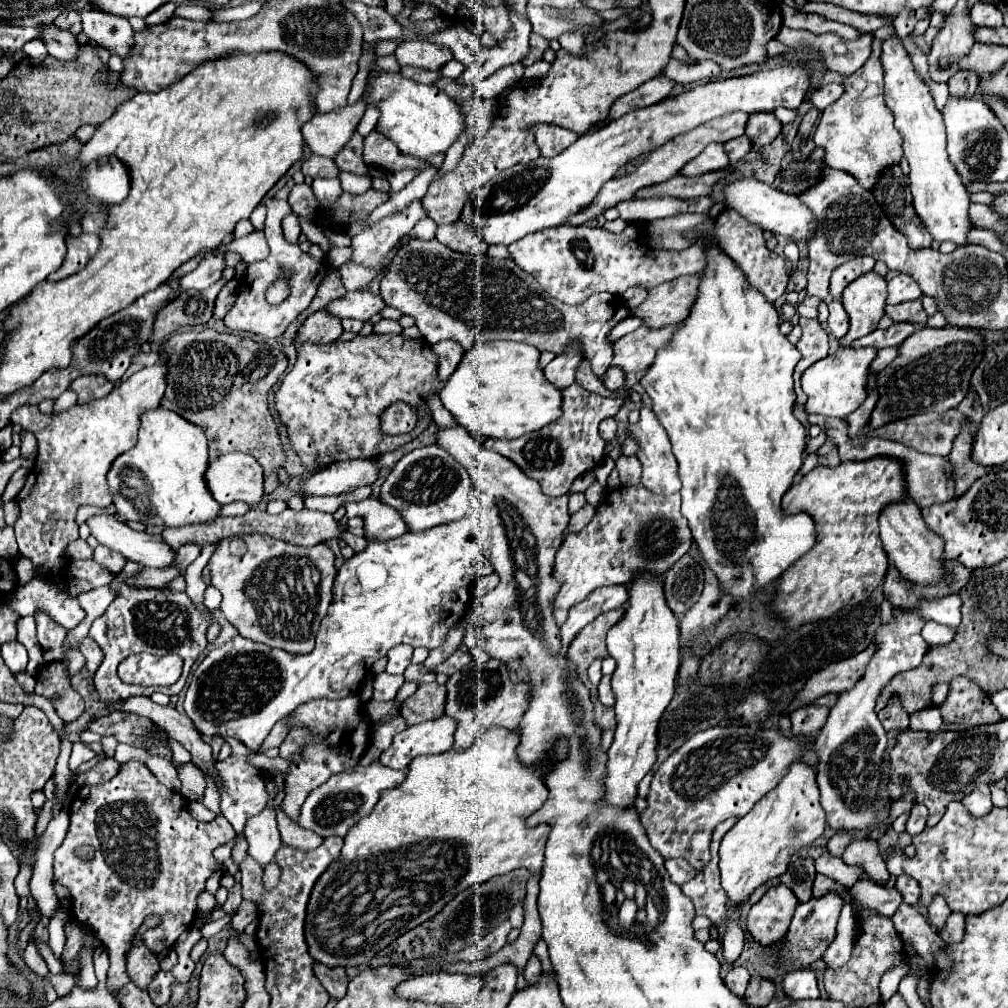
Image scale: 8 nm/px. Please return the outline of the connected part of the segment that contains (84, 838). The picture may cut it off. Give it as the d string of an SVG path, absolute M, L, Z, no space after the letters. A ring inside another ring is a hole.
M142 762L122 764L112 780L90 786L86 800L74 800L70 804L70 828L64 842L54 852L54 882L70 890L74 902L72 916L86 928L94 930L94 934L106 948L110 958L106 988L110 994L116 996L130 982L126 974L126 954L134 940L140 940L152 954L174 948L180 934L192 924L198 912L196 900L206 890L206 880L216 870L216 860L212 852L218 846L232 842L234 836L236 832L224 816L218 816L212 822L194 820L188 812L188 802L184 800L184 796L160 784ZM82 844L94 846L92 862L84 862L74 856L74 850ZM150 914L162 916L162 924L138 936L140 924Z

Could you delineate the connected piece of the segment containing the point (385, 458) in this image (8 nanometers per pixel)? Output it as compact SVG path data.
M400 446L400 448L396 448L394 452L388 452L388 454L378 456L376 460L380 462L380 466L382 466L382 468L392 468L392 466L394 466L394 464L404 456L404 454L406 454L406 448L402 448L402 446Z

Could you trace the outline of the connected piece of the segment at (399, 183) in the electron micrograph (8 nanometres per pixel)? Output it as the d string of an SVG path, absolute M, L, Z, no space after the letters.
M404 168L404 170L400 170L400 172L392 172L392 174L388 174L388 180L390 180L390 186L392 186L392 190L390 190L390 194L394 194L394 192L398 192L398 190L402 190L412 178L416 176L416 172L412 170L412 168Z

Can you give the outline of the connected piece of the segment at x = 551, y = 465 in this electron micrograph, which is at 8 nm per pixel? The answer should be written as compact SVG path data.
M572 384L566 390L562 390L562 412L564 414L556 422L532 434L524 434L522 438L516 438L516 440L488 438L484 446L516 462L524 474L528 474L542 486L544 494L562 496L568 492L568 488L580 474L594 470L604 460L606 442L598 434L598 424L604 418L614 418L622 404L624 404L622 396L604 398L600 394L584 390L578 384Z

